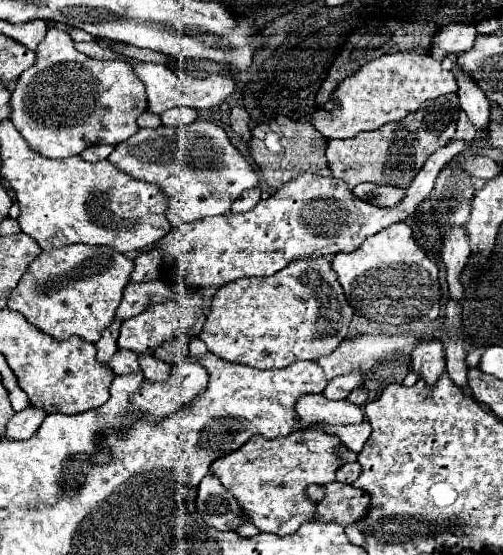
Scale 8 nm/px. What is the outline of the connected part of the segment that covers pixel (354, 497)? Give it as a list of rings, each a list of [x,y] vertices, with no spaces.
[[[327,483],[325,499],[317,503],[317,521],[339,523],[343,527],[363,519],[371,507],[371,497],[367,491],[361,491],[345,483]]]

